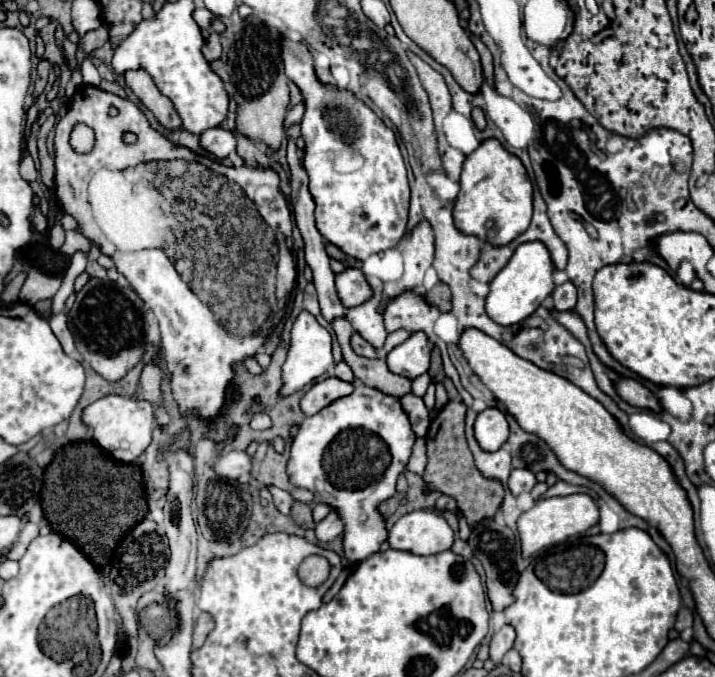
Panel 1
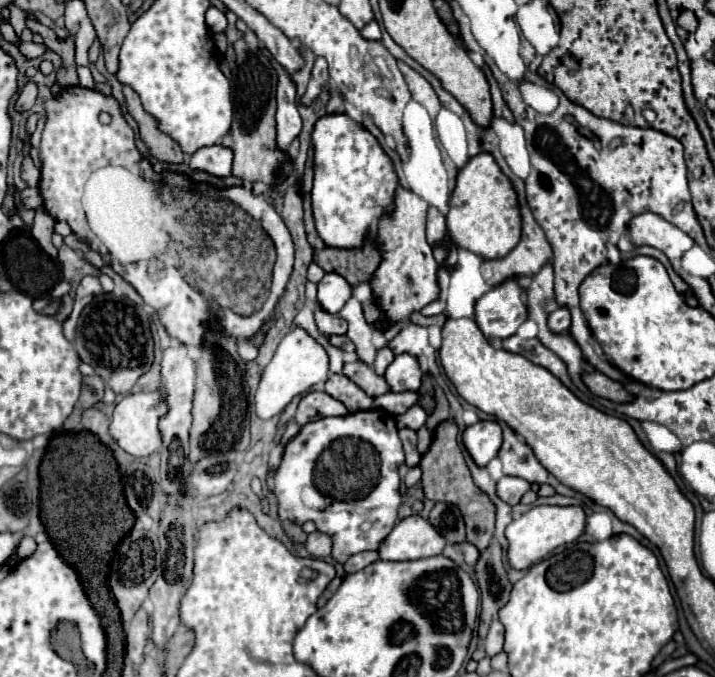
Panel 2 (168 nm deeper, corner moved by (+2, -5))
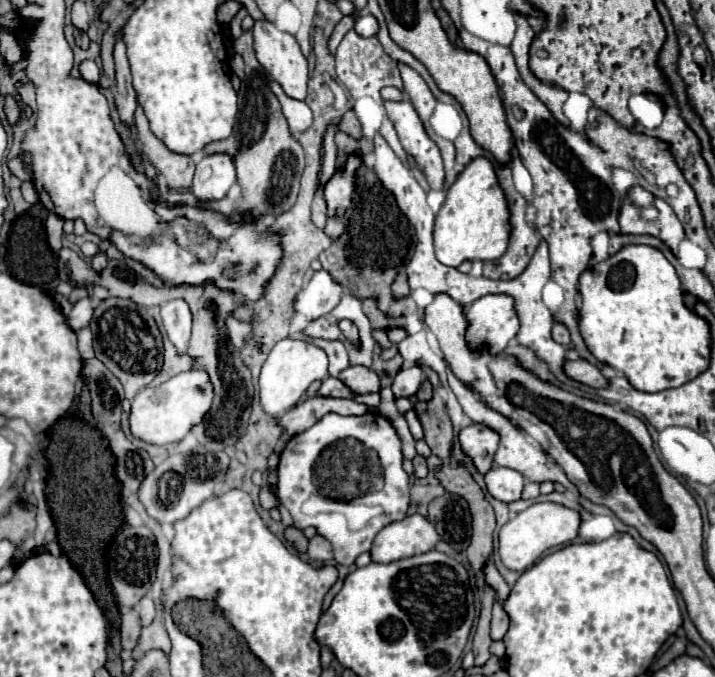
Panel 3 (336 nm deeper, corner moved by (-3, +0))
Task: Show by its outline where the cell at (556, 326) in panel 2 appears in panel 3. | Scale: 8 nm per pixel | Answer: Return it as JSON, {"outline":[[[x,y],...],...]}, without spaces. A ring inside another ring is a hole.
{"outline":[[[554,324],[552,326],[552,338],[562,344],[562,346],[570,346],[570,334],[566,330],[566,326],[560,326],[560,324]]]}

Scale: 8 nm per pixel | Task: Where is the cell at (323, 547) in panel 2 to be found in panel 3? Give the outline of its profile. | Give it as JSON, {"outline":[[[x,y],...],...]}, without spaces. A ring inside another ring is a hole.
{"outline":[[[318,534],[310,540],[308,544],[308,556],[314,560],[314,562],[328,562],[332,560],[332,544],[326,540],[326,538],[320,538]]]}

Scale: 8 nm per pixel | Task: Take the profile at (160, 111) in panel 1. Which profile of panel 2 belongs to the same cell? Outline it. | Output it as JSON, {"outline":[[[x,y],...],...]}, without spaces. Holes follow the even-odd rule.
{"outline":[[[123,85],[123,95],[125,95],[125,101],[127,101],[127,109],[133,115],[133,119],[137,121],[141,139],[145,141],[145,145],[149,147],[149,151],[157,159],[161,159],[161,161],[181,163],[185,159],[185,155],[181,151],[179,143],[159,129],[159,121],[143,109],[139,95],[129,85]]]}

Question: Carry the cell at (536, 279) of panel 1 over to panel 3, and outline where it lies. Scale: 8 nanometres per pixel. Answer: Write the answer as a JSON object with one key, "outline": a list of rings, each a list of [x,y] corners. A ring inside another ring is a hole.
{"outline":[[[504,294],[484,296],[466,310],[466,344],[472,350],[488,350],[492,356],[502,354],[516,336],[520,322],[514,312],[512,298]]]}

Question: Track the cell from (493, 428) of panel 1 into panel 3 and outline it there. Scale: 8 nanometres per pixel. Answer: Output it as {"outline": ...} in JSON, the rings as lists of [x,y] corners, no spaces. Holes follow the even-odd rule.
{"outline":[[[470,424],[468,428],[464,428],[458,434],[458,440],[460,440],[462,452],[468,458],[472,458],[476,470],[480,474],[486,474],[492,466],[492,454],[496,452],[496,446],[500,440],[500,438],[496,438],[496,432],[488,430],[486,426]]]}

